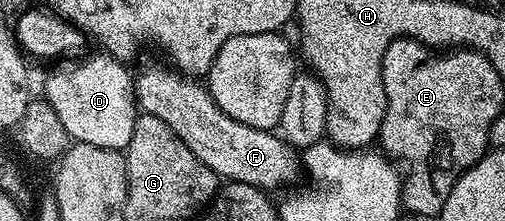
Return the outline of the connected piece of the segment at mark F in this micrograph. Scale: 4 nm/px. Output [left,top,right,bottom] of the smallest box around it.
[135,64,302,191]

